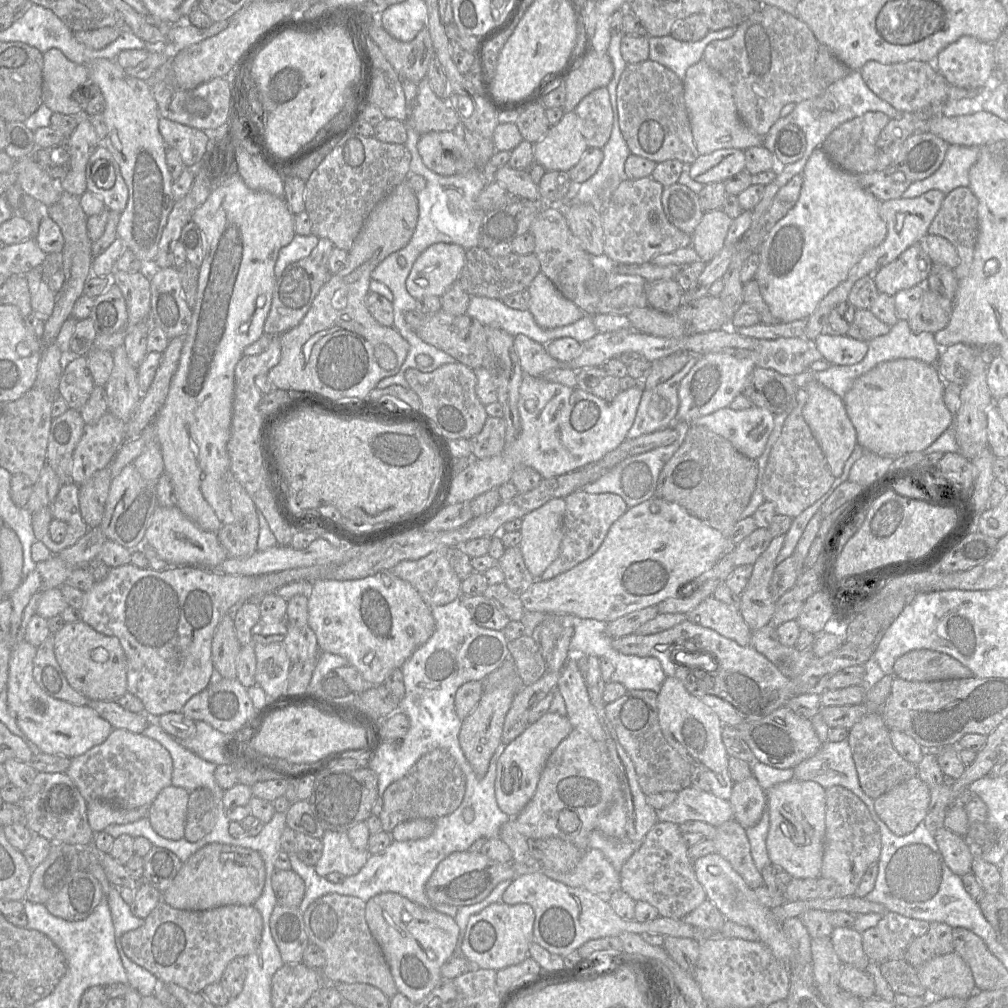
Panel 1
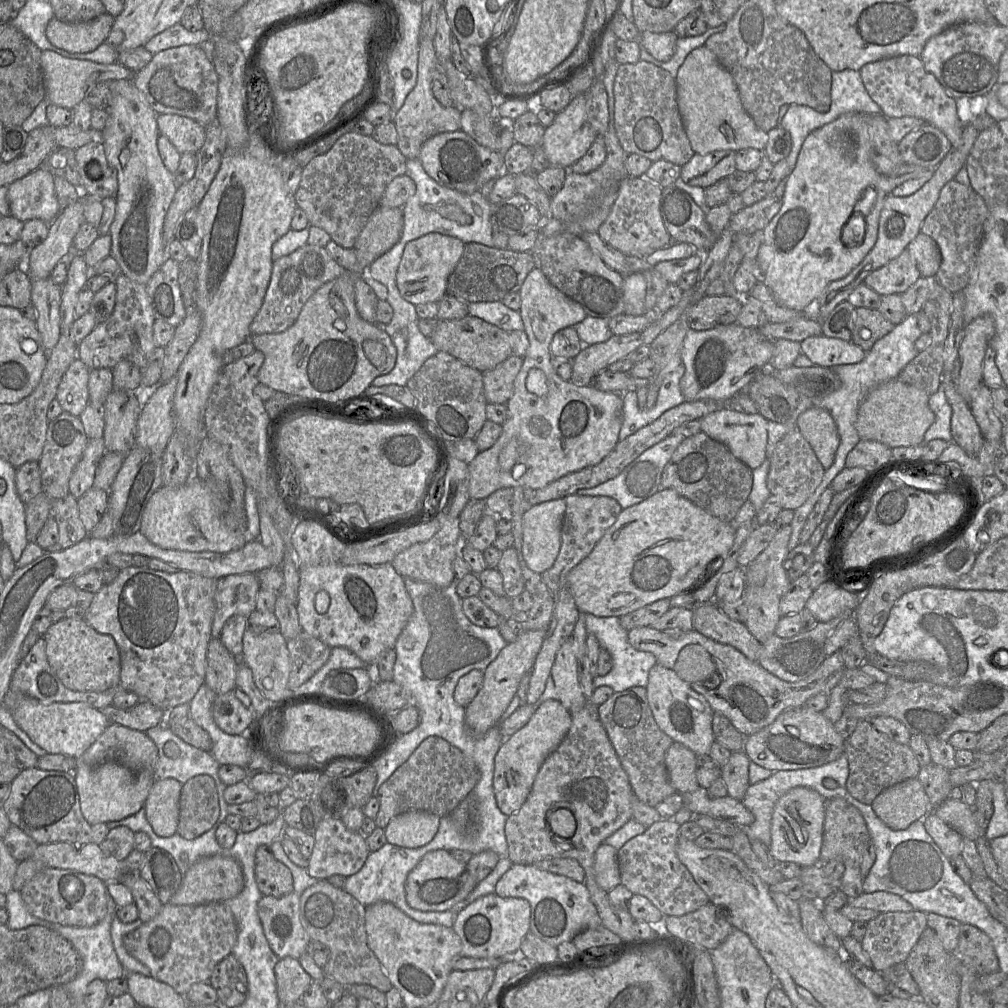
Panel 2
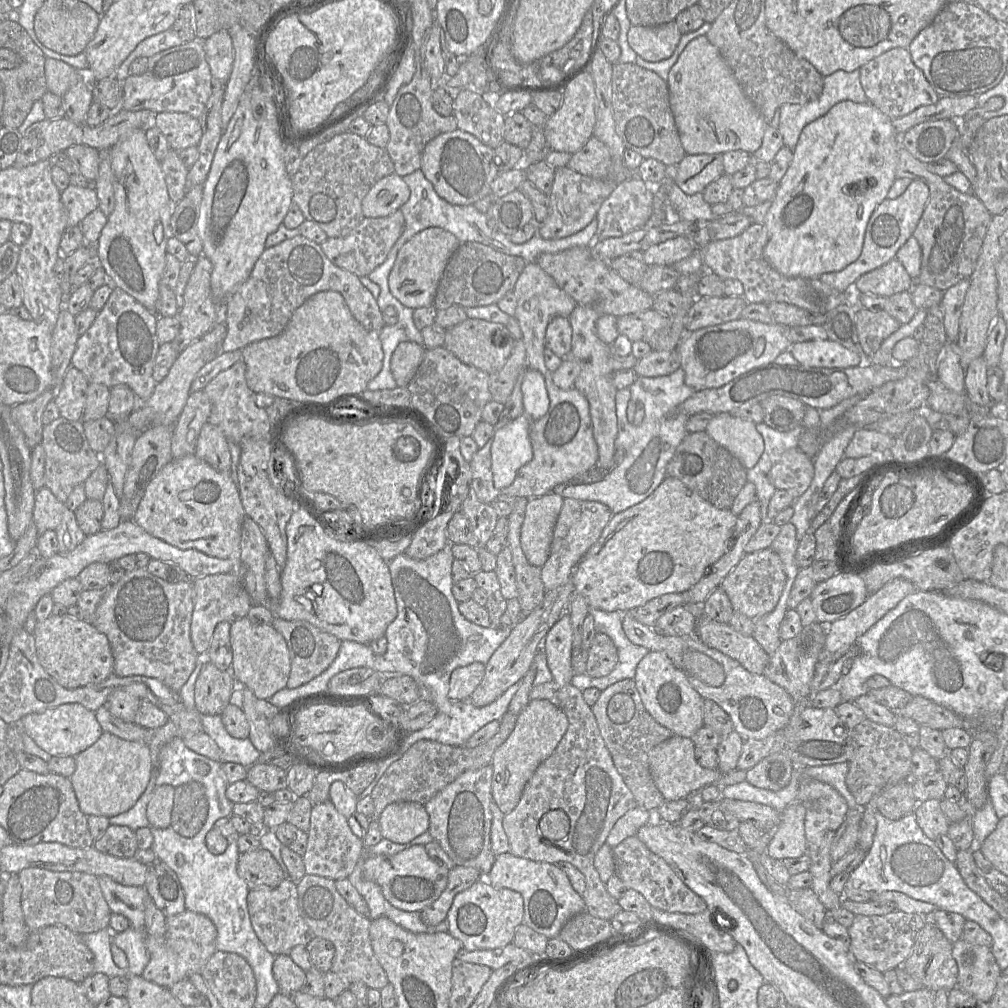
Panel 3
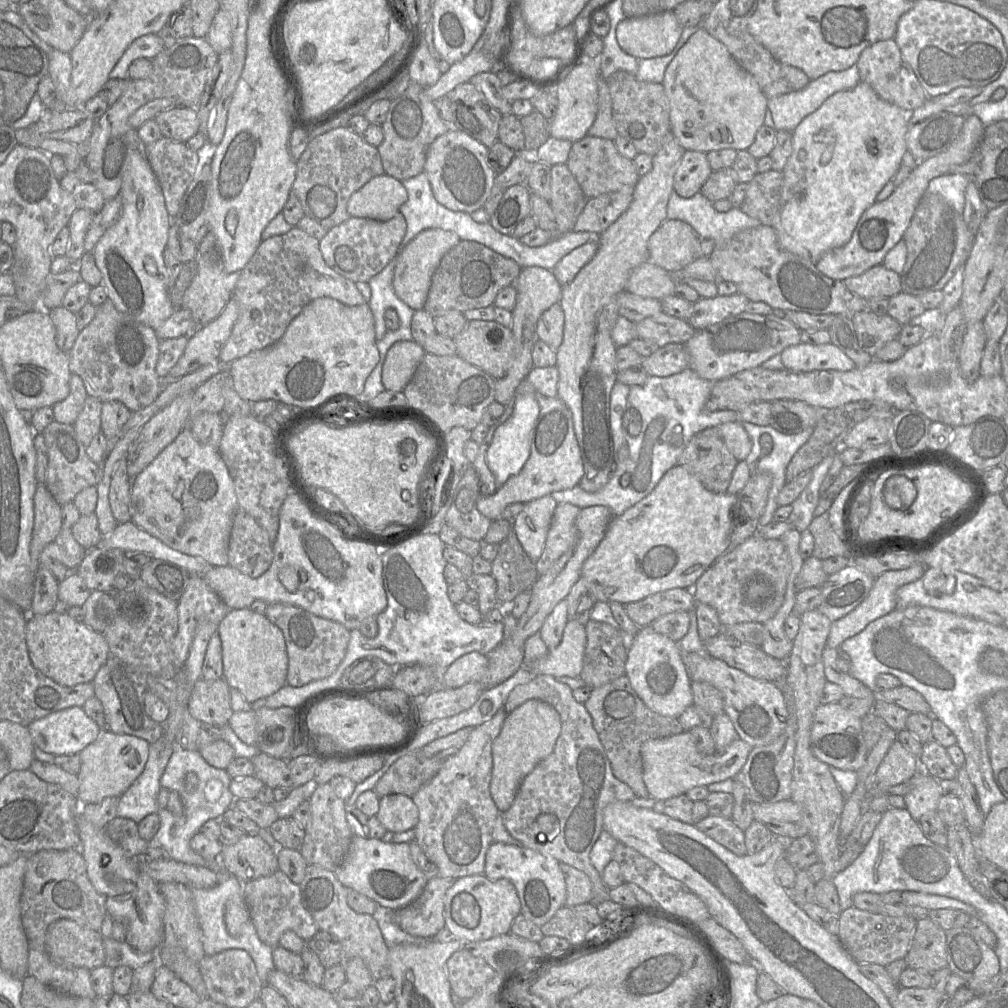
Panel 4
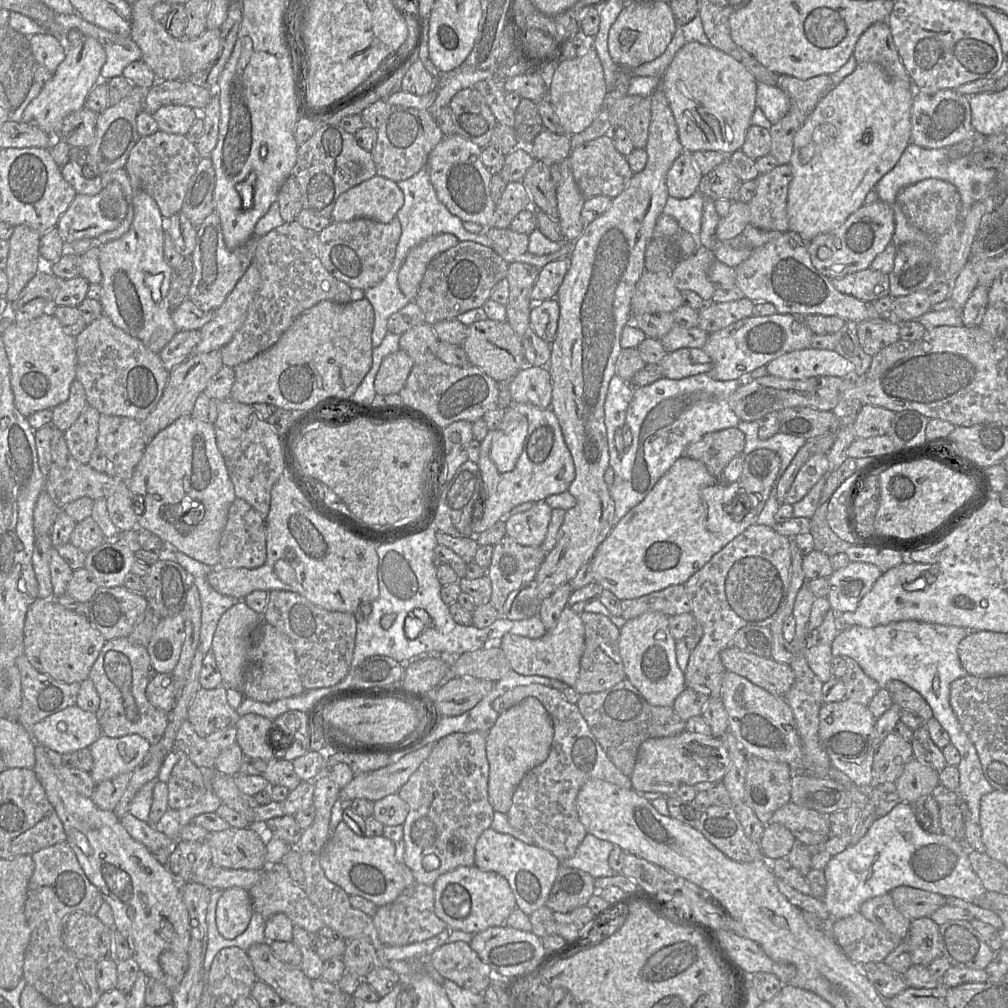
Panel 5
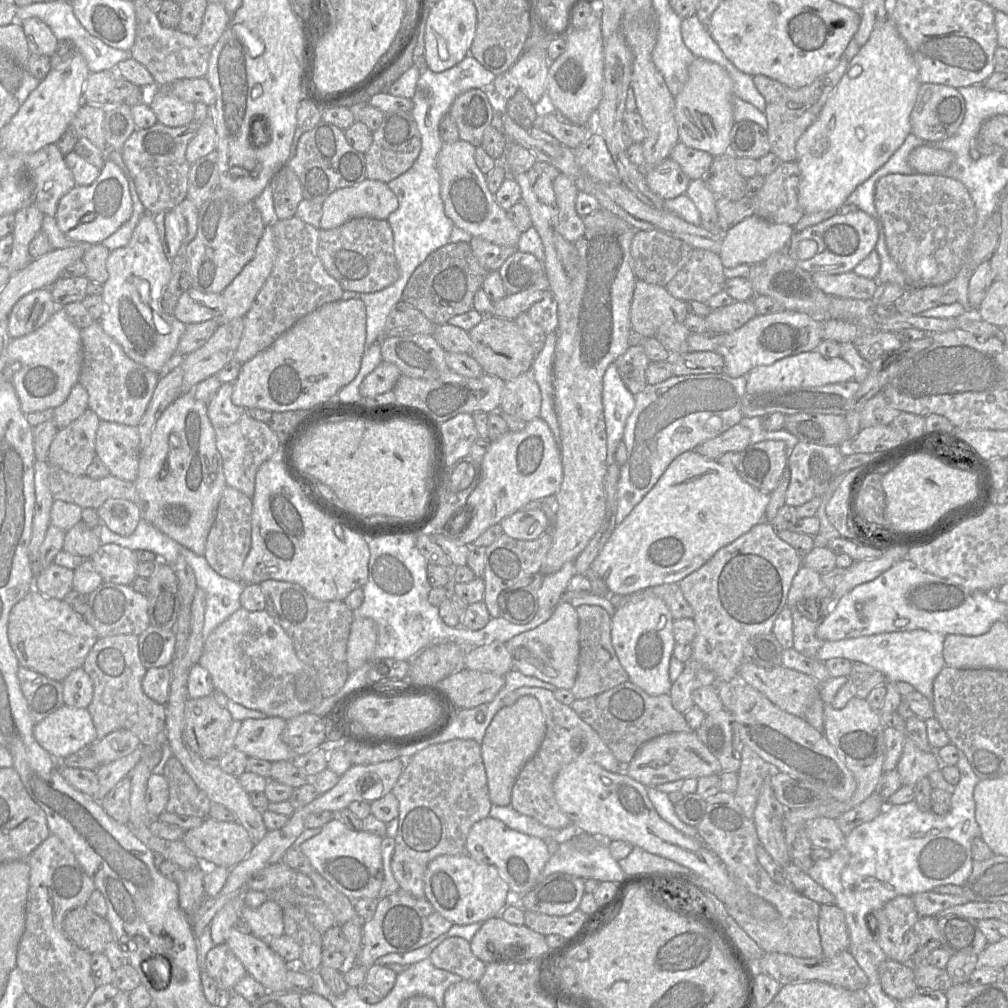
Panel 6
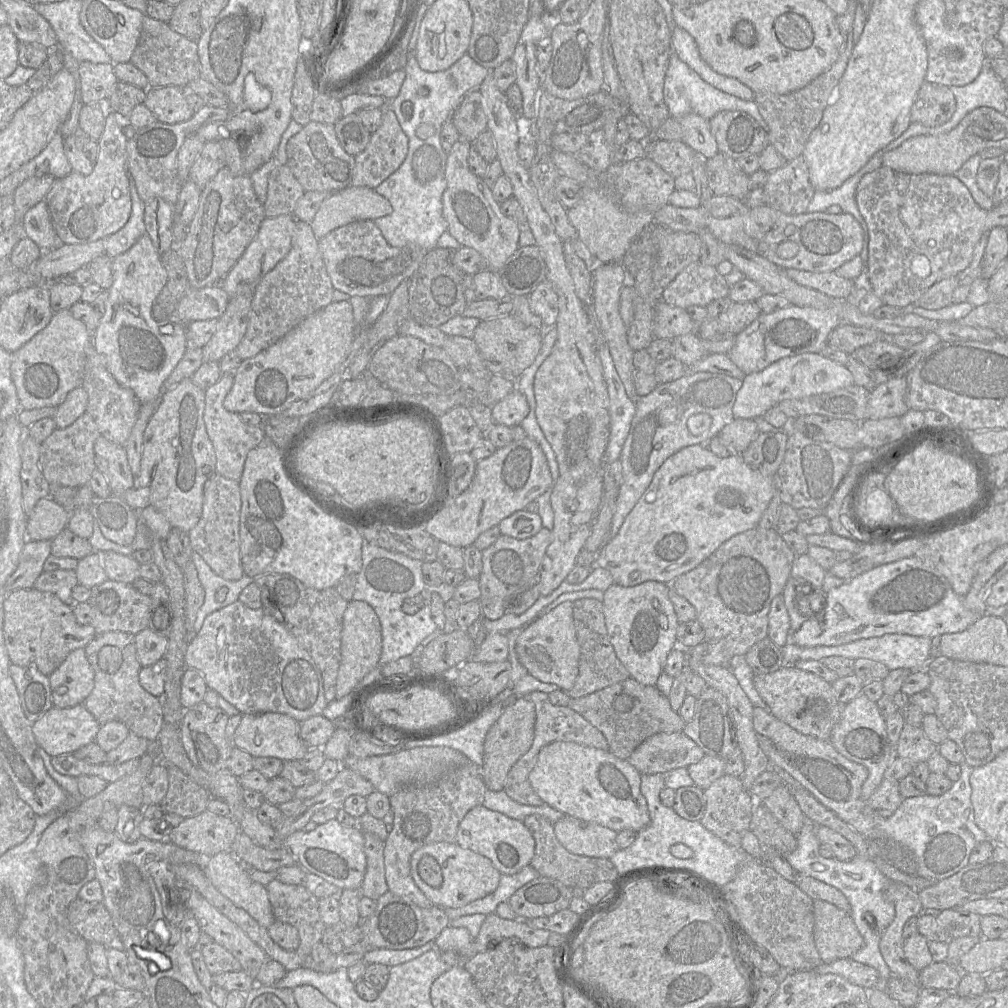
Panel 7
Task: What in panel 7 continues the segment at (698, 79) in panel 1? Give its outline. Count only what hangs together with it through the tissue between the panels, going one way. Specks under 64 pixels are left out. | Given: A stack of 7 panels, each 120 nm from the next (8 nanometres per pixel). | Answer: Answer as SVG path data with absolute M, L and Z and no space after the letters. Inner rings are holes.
M691 113L677 120L679 120L682 129L681 141L704 160L708 160L719 153L707 119Z

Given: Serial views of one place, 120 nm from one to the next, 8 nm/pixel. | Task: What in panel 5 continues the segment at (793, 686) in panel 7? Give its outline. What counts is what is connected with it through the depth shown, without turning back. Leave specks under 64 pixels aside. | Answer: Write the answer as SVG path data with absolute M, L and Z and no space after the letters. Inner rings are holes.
M734 645L722 650L720 658L726 671L736 673L776 696L785 698L795 680L794 671L788 664L742 651Z

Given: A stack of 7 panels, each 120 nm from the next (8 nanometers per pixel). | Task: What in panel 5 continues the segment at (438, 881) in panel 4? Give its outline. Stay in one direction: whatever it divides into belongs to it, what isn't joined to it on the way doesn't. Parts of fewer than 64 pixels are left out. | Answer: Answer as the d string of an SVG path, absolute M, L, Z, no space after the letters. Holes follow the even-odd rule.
M414 882L391 903L378 907L372 917L379 940L383 945L403 946L432 938L448 927L434 909L434 888Z

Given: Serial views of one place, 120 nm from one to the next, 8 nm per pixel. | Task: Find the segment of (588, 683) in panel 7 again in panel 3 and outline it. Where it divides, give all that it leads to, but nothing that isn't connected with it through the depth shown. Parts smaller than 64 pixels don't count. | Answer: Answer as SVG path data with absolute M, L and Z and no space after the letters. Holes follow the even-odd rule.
M597 632L588 649L585 673L598 678L608 675L616 666L618 651L611 638Z

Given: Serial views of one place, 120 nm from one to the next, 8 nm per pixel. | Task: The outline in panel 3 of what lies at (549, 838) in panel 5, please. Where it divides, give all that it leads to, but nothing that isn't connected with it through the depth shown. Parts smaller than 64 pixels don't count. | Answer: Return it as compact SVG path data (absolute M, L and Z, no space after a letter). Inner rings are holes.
M552 680L533 685L529 697L530 700L546 699L563 710L568 718L568 728L554 752L537 767L527 782L518 805L504 815L503 828L510 844L509 852L534 861L567 861L574 865L585 876L586 889L582 896L586 911L611 921L623 908L607 891L595 868L594 858L615 823L638 806L637 801L614 765L582 690ZM555 809L563 810L570 819L569 833L559 843L542 838L538 828L541 817Z

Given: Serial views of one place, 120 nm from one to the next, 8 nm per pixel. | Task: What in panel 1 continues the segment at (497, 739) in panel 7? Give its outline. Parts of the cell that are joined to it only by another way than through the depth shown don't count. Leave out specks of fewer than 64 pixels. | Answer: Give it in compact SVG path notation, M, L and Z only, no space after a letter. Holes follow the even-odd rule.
M548 711L505 745L497 761L495 797L499 808L510 818L517 816L531 800L548 757L572 730L567 715Z

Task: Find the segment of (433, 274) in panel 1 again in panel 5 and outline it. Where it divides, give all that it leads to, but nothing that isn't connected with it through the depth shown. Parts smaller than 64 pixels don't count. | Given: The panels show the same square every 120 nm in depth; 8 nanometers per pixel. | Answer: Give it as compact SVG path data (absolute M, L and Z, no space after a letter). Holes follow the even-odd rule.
M441 233L424 240L409 251L398 273L398 285L410 301L415 300L430 261L458 242L455 235Z

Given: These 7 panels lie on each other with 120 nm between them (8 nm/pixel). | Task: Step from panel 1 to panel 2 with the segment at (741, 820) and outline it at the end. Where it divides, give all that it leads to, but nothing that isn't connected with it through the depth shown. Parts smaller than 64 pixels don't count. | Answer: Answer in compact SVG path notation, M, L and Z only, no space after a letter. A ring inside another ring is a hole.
M744 751L732 752L728 762L721 768L721 777L728 796L742 801L749 784L750 759Z

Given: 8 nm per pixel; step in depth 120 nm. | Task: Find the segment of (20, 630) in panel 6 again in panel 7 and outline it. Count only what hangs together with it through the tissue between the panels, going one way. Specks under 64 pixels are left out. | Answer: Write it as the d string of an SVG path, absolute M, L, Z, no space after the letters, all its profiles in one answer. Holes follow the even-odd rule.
M36 588L17 589L7 594L4 604L3 634L11 663L19 666L34 666L49 676L66 659L68 654L78 648L85 648L97 635L91 625L77 622L72 605L63 603L55 594L39 591Z

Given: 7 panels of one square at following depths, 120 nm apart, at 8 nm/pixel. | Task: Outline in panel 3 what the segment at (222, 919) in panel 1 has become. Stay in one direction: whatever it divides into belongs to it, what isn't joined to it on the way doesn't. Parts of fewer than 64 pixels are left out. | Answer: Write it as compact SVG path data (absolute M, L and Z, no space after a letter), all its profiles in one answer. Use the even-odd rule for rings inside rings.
M189 910L166 918L166 933L163 937L146 936L146 947L150 961L142 977L159 986L170 988L186 980L202 969L216 952L217 929L210 918Z

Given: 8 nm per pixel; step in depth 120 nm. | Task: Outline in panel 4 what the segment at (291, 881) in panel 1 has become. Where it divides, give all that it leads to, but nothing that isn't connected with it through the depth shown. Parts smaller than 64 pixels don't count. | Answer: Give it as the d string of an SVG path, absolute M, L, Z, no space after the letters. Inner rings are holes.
M246 833L234 844L222 843L221 861L223 868L242 883L278 870L274 849L258 834Z

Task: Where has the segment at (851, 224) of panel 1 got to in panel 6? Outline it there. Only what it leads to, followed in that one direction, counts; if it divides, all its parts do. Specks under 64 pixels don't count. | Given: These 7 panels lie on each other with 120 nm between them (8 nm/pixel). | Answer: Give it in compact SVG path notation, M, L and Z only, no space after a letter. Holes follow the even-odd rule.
M888 17L849 61L844 75L816 120L796 142L796 163L801 172L798 201L805 213L838 210L852 192L881 168L911 133L910 115L918 90L919 71L895 23Z

